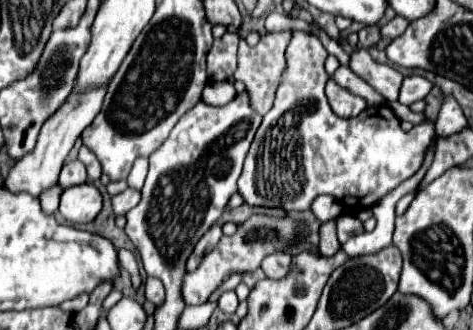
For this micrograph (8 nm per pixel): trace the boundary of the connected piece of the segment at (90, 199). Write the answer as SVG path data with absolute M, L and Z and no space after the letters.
M83 183L63 189L59 213L69 223L89 223L101 211L101 193L95 185Z

